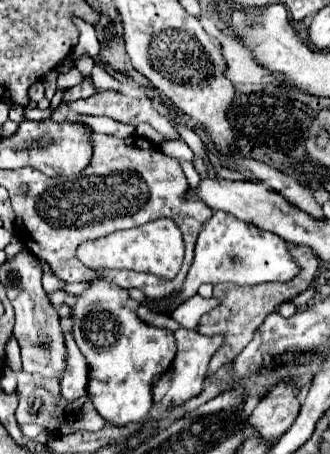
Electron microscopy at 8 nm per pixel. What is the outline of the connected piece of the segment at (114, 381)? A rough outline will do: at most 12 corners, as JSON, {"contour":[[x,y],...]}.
{"contour":[[94,278],[72,336],[88,396],[116,424],[144,420],[172,330],[146,324],[128,290]]}

